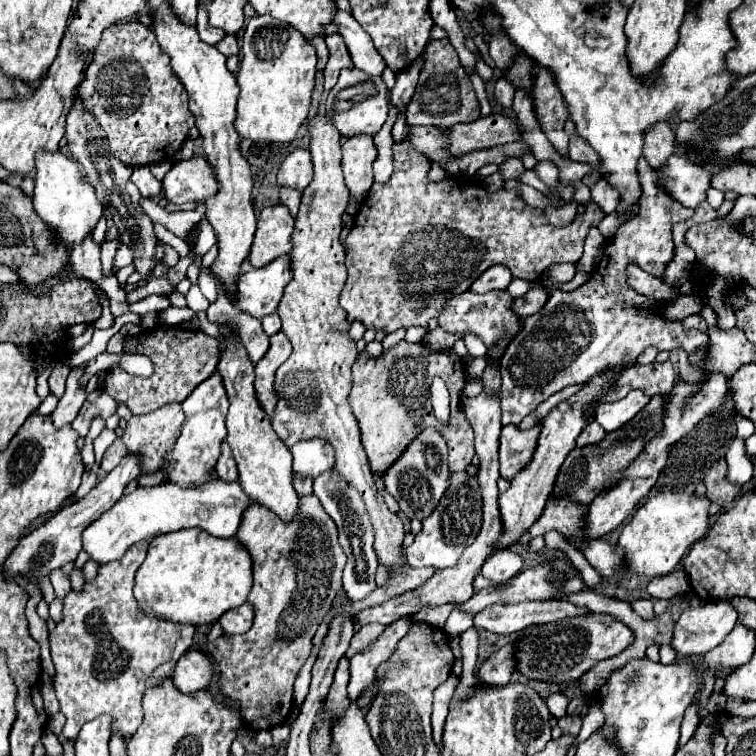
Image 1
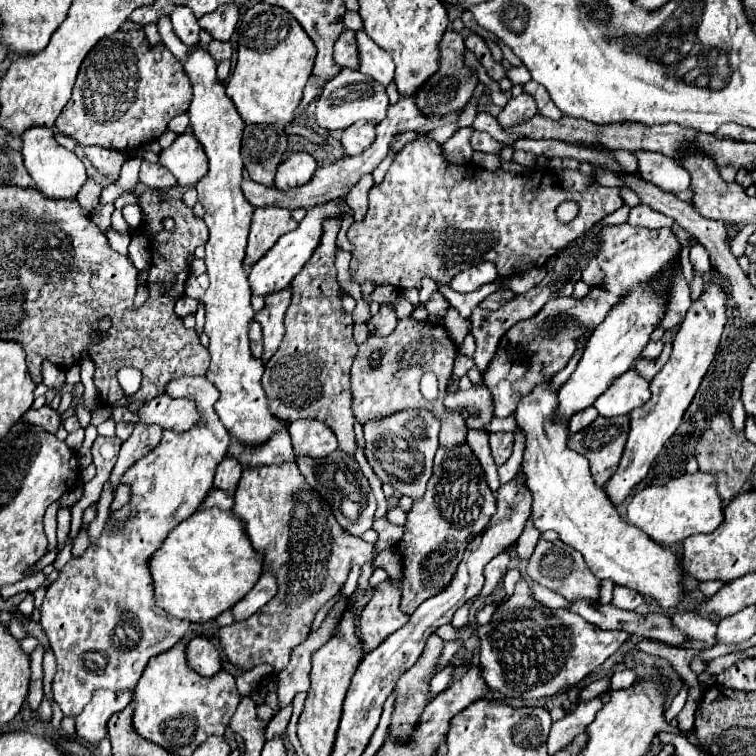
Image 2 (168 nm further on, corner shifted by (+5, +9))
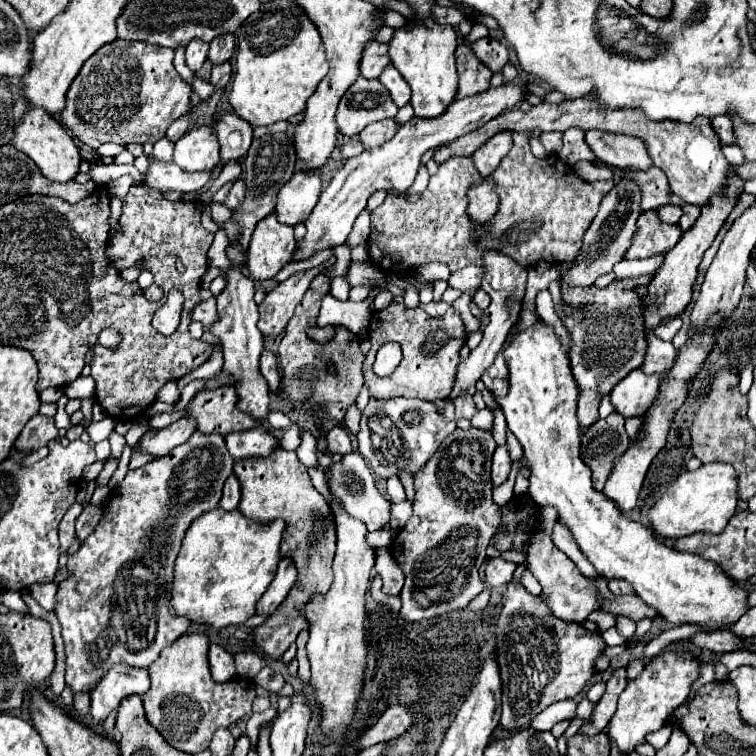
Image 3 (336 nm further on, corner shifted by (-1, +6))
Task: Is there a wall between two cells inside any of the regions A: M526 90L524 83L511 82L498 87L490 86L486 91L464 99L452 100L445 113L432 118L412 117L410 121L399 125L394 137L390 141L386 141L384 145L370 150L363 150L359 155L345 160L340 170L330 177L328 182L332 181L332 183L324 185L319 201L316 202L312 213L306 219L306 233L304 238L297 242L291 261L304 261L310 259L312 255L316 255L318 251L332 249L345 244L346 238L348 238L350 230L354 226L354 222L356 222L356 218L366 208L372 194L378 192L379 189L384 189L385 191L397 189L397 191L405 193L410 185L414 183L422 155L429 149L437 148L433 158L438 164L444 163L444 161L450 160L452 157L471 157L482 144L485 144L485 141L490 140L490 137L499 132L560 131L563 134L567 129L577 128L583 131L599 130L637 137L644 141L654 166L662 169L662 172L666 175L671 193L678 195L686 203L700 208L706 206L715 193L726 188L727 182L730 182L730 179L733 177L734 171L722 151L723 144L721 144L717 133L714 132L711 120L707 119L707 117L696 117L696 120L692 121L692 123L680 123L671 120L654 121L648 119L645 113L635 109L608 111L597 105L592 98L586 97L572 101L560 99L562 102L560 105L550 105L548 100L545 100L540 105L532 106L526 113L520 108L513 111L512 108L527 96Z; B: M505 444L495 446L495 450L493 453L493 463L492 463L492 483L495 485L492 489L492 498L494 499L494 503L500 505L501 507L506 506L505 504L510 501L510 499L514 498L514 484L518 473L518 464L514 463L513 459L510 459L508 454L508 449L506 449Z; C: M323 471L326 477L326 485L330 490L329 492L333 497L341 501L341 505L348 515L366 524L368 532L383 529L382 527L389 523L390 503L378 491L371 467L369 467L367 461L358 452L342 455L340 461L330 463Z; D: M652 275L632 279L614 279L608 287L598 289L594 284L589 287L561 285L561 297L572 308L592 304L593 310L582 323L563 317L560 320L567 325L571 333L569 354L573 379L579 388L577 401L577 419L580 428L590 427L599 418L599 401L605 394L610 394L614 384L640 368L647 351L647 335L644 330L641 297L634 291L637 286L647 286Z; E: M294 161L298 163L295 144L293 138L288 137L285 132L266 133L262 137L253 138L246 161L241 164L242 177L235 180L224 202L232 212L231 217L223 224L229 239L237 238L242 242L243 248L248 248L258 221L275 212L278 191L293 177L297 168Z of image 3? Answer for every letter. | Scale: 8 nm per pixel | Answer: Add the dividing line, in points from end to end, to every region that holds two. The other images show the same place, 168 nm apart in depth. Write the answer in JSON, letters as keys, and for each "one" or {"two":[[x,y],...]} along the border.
{"A":{"two":[[511,110],[503,110],[477,128],[437,148]]},"B":{"two":[[513,461],[507,478],[495,486]]},"C":"one","D":"one","E":{"two":[[242,176],[246,186],[245,196],[241,204],[231,210]]}}

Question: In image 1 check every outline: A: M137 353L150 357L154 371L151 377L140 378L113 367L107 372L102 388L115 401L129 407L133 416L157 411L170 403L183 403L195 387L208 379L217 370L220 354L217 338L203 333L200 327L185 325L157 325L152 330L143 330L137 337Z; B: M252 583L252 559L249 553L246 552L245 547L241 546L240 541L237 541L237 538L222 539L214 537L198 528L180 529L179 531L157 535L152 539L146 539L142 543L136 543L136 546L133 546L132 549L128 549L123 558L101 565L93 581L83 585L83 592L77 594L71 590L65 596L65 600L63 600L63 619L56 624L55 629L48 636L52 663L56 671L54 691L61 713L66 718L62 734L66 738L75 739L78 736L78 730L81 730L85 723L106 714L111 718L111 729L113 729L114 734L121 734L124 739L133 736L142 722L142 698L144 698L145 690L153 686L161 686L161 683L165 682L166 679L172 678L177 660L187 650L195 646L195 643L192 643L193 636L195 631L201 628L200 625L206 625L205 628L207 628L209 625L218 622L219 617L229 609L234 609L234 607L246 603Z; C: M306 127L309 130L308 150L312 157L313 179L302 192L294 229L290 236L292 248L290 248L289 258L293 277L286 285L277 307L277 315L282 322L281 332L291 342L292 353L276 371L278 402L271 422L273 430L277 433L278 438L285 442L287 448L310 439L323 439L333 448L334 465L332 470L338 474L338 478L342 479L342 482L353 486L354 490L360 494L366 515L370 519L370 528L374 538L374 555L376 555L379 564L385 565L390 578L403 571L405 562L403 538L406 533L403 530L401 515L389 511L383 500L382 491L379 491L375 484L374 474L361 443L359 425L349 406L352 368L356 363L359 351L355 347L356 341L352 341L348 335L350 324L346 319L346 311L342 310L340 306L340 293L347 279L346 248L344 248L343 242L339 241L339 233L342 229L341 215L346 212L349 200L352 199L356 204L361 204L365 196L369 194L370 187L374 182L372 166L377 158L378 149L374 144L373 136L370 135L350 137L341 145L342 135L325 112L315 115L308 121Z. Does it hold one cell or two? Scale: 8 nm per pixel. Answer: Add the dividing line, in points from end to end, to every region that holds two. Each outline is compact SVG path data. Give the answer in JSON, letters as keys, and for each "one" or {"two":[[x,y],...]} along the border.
{"A":"one","B":{"two":[[151,539],[133,578],[132,591],[138,606],[149,616],[190,623],[197,628]]},"C":{"two":[[341,145],[339,148],[341,151],[341,173],[344,185],[351,198]]}}

